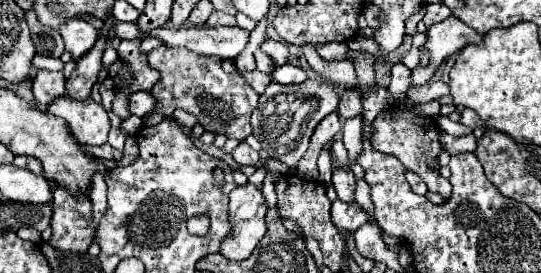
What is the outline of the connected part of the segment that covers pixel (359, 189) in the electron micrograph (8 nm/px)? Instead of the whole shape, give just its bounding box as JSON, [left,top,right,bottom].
[356,179,374,221]

